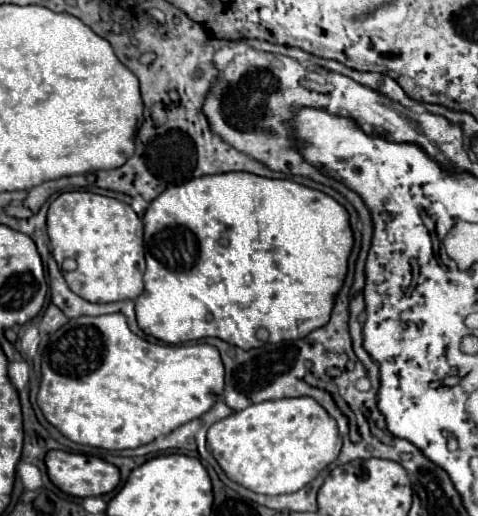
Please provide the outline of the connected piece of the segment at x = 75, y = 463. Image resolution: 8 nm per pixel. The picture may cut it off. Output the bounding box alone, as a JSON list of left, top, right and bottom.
[45,451,119,497]

